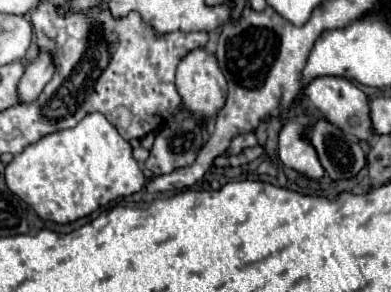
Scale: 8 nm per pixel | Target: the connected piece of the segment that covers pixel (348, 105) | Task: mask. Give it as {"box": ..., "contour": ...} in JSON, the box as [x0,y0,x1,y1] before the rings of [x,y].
{"box":[304,77,374,141],"contour":[[[318,77],[314,79],[306,89],[304,89],[308,101],[322,111],[322,115],[340,127],[348,135],[356,135],[356,139],[362,141],[372,141],[374,129],[372,129],[372,119],[370,119],[370,107],[368,107],[368,97],[352,85],[352,81],[344,77]]]}

